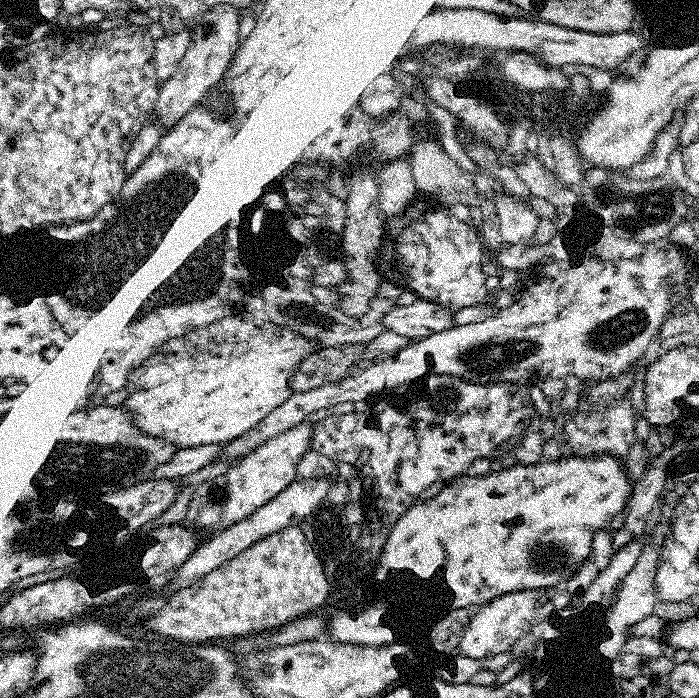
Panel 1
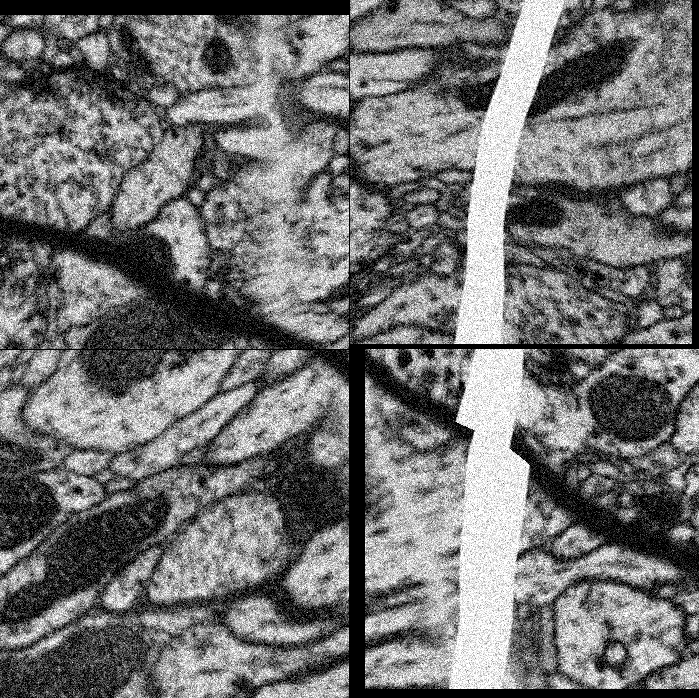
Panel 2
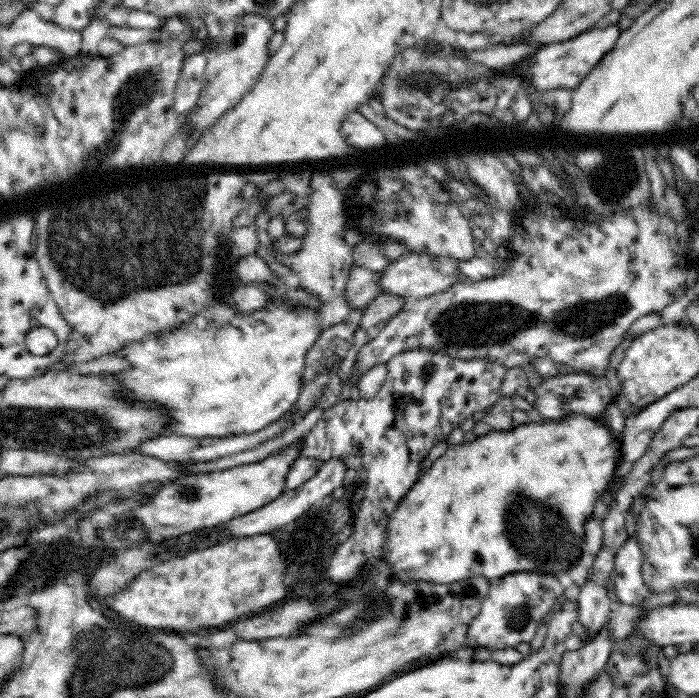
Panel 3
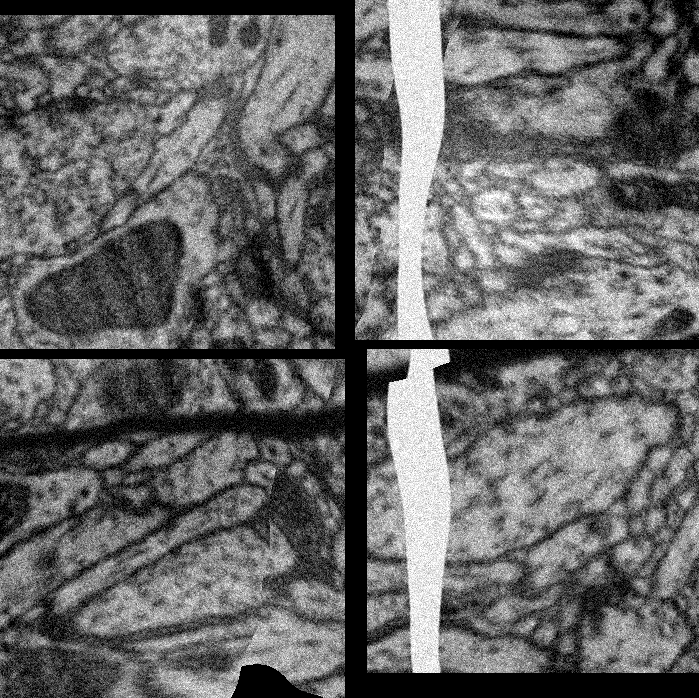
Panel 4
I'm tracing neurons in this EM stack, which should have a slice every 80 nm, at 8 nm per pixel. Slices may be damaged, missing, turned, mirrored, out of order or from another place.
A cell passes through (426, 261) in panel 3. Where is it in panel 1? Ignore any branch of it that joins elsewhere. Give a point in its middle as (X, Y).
(424, 319)

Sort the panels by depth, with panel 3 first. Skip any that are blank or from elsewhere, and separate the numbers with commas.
3, 1, 4, 2

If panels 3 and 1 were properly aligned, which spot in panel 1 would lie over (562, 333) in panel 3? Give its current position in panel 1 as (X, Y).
(579, 357)

